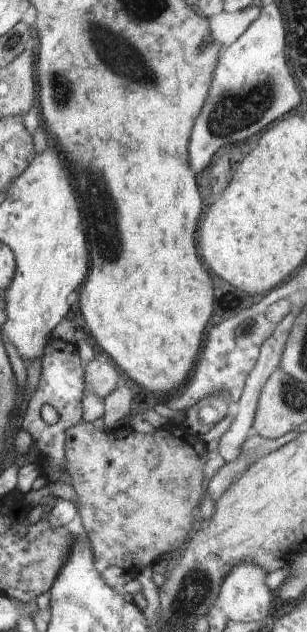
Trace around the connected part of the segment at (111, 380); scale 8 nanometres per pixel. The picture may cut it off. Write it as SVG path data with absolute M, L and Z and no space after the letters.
M94 359L83 366L85 390L105 399L122 381L116 367L109 361Z

